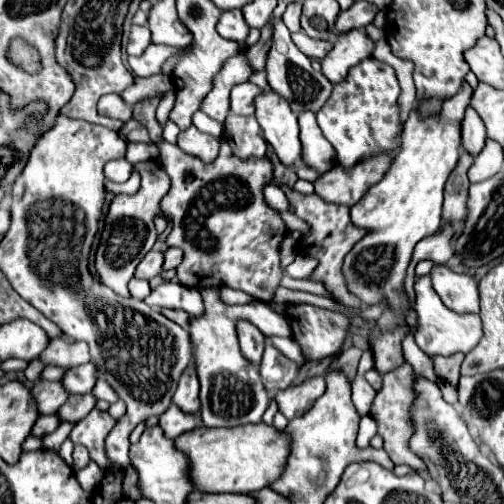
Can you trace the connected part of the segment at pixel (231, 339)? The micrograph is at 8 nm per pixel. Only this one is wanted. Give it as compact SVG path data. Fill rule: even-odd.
M203 289L201 291L203 301L205 301L205 313L201 317L191 319L191 341L195 343L195 365L199 373L199 383L201 383L201 419L205 427L237 427L237 425L247 425L247 423L259 423L267 405L269 405L269 395L263 387L261 381L257 381L257 373L251 373L251 367L247 367L247 359L243 357L239 343L237 343L237 333L235 333L235 321L247 319L264 332L266 337L279 336L293 339L291 325L287 319L279 313L275 313L271 307L260 301L251 301L247 305L225 305L219 299L219 289Z

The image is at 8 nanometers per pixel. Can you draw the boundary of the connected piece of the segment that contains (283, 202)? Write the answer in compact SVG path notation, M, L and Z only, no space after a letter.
M269 183L269 185L263 189L263 195L265 195L265 201L267 201L273 209L277 209L277 211L281 211L281 213L293 213L291 203L287 201L287 195L285 195L277 185Z

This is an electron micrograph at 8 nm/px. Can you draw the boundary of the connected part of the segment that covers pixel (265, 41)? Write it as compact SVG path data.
M271 23L267 27L261 29L261 39L253 45L253 47L247 47L247 59L251 61L253 69L255 71L263 71L265 69L265 63L267 63L267 55L269 55L269 49L271 49L271 37L273 37L273 31L271 31Z

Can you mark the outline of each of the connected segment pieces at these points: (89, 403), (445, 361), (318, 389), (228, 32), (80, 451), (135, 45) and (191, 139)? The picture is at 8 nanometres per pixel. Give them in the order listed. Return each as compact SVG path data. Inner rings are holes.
M93 393L87 395L71 395L67 399L67 403L63 405L63 409L59 409L59 417L63 417L63 421L81 421L93 407L95 407L97 399Z
M455 355L455 357L435 357L433 365L435 365L435 375L443 381L447 381L449 385L457 387L459 377L461 377L461 363L463 363L463 355Z
M309 377L299 385L291 385L279 393L275 393L279 411L291 421L309 411L309 407L325 393L323 377Z
M241 9L223 11L221 17L219 17L219 23L217 23L217 33L221 37L225 37L225 39L243 43L247 39L247 35L249 35L249 29L247 29L247 23L243 21Z
M75 445L75 449L73 449L73 469L79 471L79 469L87 467L89 461L91 461L91 457L89 457L87 447L83 447L83 445Z
M133 25L131 27L131 37L129 37L129 43L127 43L127 53L129 55L141 55L149 45L151 45L151 31L149 31L149 27Z
M193 125L189 129L185 129L185 131L179 133L177 145L187 155L193 155L193 157L201 159L203 163L213 161L217 157L217 151L219 151L219 141L213 139L211 135L207 135L207 133L201 133Z

